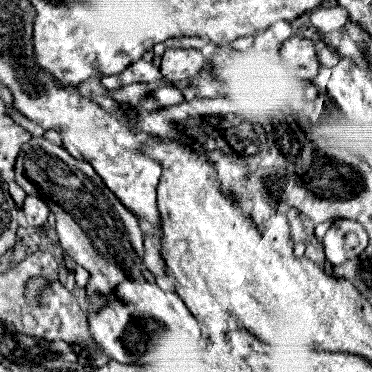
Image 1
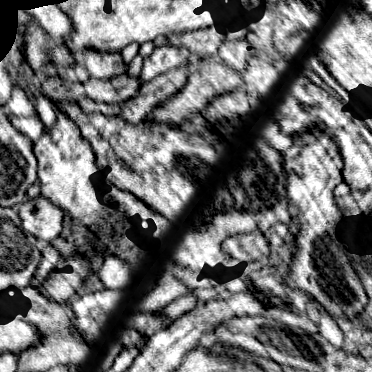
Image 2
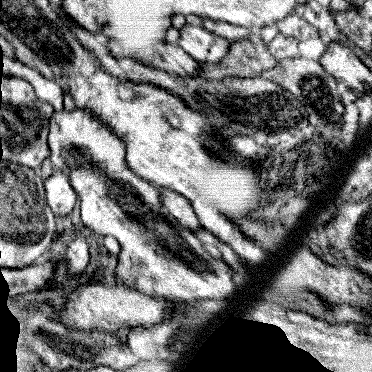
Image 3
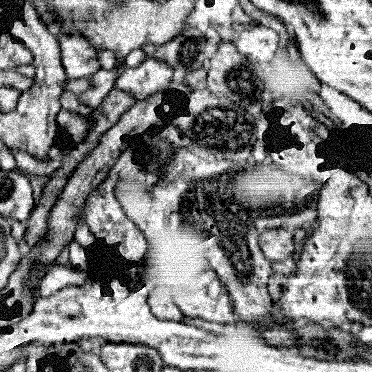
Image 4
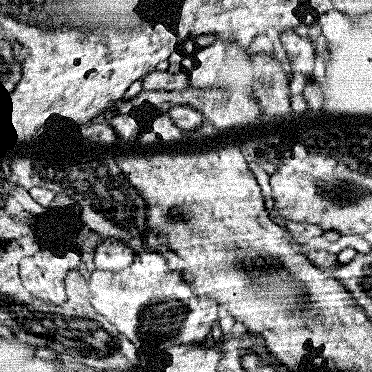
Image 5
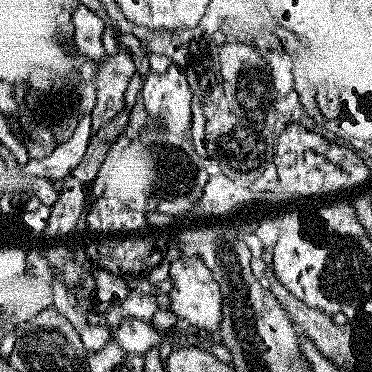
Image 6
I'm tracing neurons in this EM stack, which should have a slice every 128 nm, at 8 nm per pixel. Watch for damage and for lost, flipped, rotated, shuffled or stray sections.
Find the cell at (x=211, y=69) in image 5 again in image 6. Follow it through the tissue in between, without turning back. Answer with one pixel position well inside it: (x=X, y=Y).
(x=161, y=173)

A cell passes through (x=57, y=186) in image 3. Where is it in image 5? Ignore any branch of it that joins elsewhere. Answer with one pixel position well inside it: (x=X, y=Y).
(x=42, y=195)

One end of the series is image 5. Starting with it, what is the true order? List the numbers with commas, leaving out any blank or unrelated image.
5, 1, 3, 2, 4, 6

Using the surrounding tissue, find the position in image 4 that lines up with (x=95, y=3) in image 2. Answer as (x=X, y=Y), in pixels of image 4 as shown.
(x=76, y=7)

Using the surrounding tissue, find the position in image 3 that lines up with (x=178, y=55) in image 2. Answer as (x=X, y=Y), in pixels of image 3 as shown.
(x=210, y=47)

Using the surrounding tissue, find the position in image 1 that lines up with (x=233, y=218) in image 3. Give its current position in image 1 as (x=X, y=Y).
(x=192, y=240)

